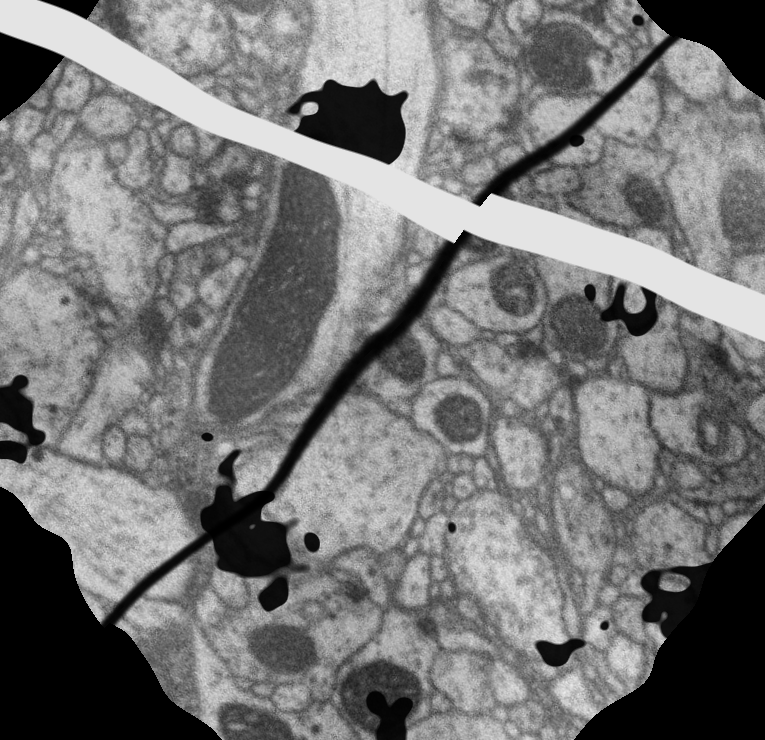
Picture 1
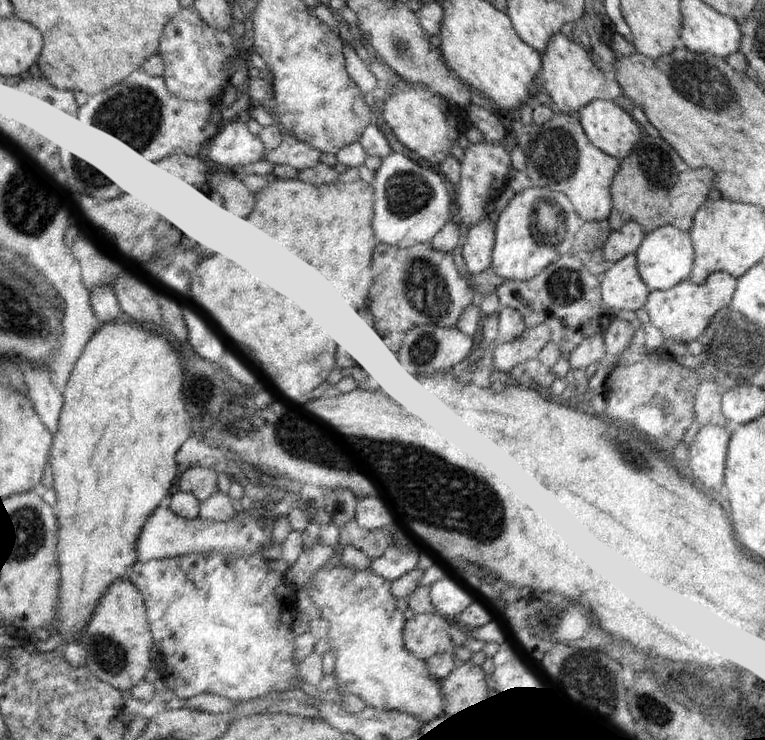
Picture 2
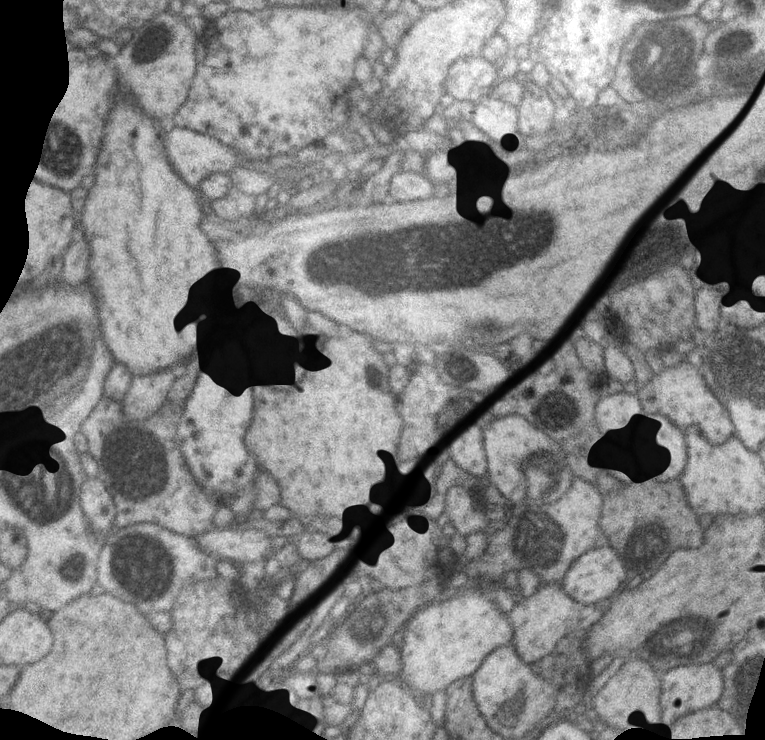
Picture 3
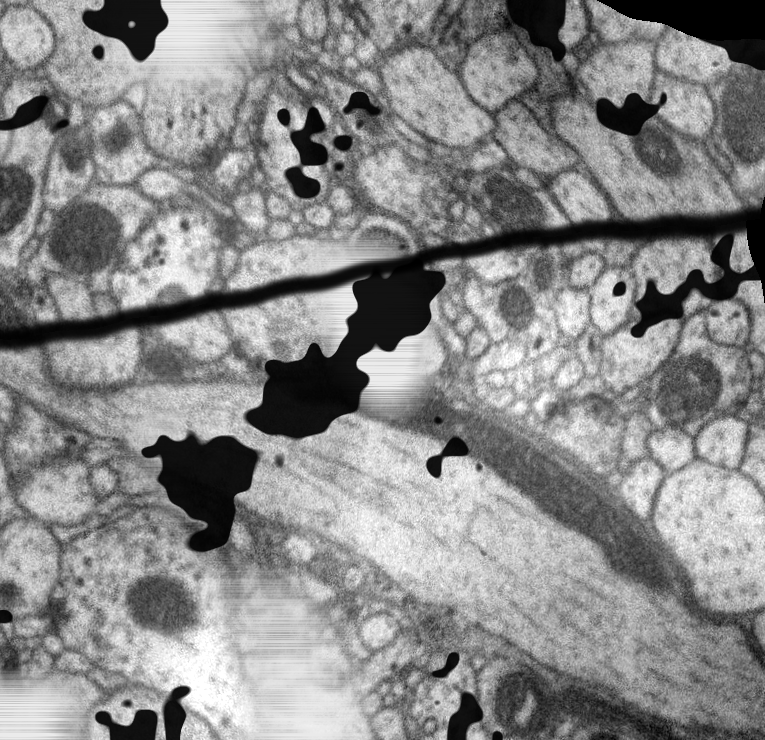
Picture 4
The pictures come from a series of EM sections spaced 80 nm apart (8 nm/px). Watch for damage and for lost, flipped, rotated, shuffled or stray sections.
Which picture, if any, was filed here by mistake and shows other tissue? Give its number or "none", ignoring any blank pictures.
none

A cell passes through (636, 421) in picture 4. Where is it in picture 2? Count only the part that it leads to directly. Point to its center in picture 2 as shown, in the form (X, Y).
(708, 409)

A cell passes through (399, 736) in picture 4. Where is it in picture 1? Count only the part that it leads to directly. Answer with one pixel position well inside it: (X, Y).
(106, 115)

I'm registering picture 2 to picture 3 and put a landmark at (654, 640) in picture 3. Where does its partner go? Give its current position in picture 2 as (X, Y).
(669, 73)

